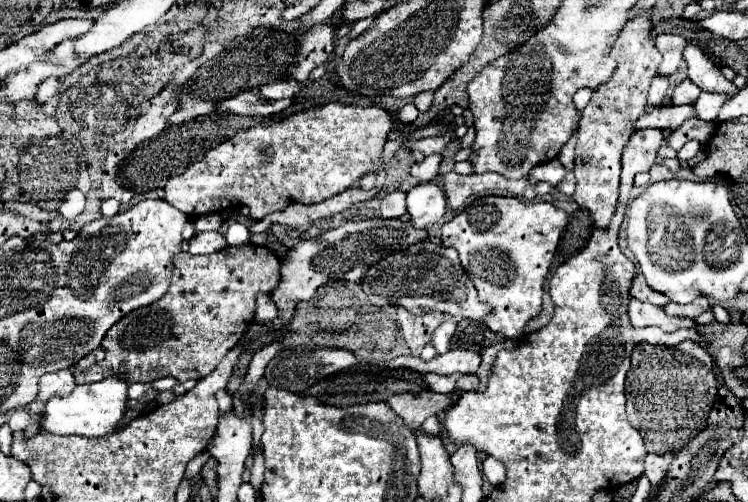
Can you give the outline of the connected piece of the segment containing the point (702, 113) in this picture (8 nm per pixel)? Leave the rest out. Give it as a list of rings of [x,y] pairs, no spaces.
[[[702,92],[696,100],[694,100],[694,112],[698,120],[710,122],[716,120],[716,114],[720,110],[720,106],[726,102],[728,98],[724,94],[712,94],[712,92]]]

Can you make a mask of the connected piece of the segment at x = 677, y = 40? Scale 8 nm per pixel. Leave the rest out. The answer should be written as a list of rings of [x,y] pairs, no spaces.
[[[660,34],[656,36],[656,48],[662,52],[662,62],[658,66],[658,74],[674,74],[682,62],[682,50],[690,44],[690,40],[678,34]]]

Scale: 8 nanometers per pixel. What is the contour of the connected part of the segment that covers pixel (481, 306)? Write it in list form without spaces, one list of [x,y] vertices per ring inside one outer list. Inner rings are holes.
[[[430,240],[384,256],[368,268],[368,272],[360,280],[360,286],[374,306],[396,304],[404,306],[412,314],[444,312],[458,318],[484,320],[492,312],[486,302],[480,302],[470,276],[460,266],[458,252],[442,244],[432,244]]]

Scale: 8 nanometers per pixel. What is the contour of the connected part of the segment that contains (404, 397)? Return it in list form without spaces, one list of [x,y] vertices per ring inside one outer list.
[[[422,390],[420,394],[404,392],[390,396],[388,404],[406,426],[418,428],[428,416],[442,414],[450,406],[450,394],[436,394],[432,390]]]

